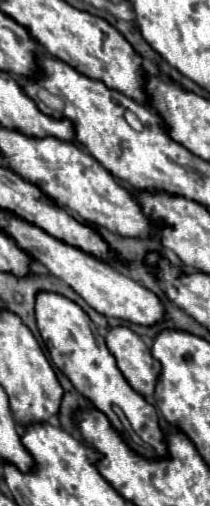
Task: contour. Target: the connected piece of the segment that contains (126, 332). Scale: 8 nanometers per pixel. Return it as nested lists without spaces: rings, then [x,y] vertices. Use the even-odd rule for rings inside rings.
[[[117,326],[107,332],[105,342],[131,388],[143,396],[153,394],[157,376],[161,372],[161,364],[153,360],[143,340],[131,328]]]

